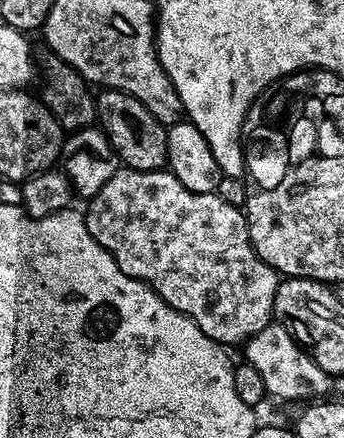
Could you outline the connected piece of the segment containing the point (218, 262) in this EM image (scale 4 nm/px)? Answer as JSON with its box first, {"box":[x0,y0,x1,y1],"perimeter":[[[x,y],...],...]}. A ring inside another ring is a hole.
{"box":[84,167,280,346],"perimeter":[[[122,167],[95,197],[89,198],[87,205],[84,216],[88,231],[116,259],[120,271],[155,289],[164,303],[192,319],[204,335],[219,345],[241,346],[256,331],[271,324],[280,275],[254,254],[245,212],[224,203],[217,192],[192,191],[166,169],[136,171]]]}

